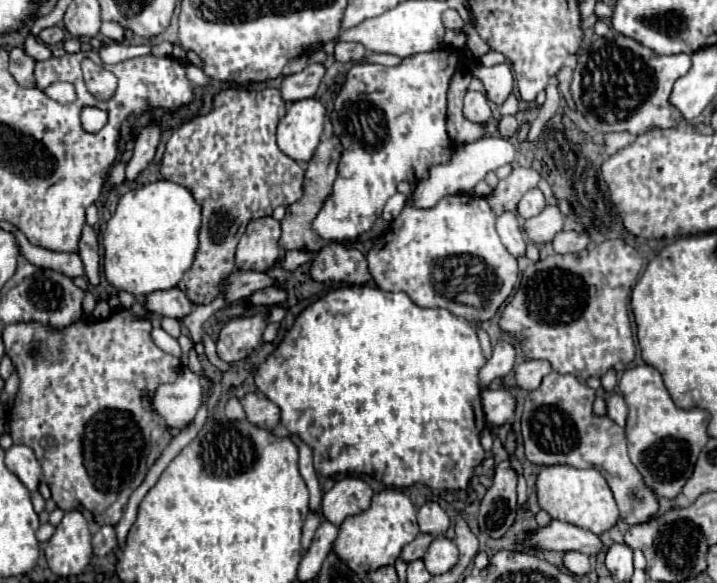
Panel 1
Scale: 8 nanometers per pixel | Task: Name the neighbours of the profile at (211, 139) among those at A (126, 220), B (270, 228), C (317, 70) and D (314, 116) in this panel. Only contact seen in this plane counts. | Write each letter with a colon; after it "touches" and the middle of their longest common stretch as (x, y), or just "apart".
A: touches (198, 225)
B: touches (243, 234)
C: touches (282, 97)
D: touches (277, 144)

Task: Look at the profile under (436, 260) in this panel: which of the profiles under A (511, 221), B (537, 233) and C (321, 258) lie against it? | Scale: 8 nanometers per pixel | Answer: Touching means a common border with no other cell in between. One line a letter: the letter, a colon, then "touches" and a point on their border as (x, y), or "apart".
A: touches (503, 243)
B: apart
C: touches (368, 267)

